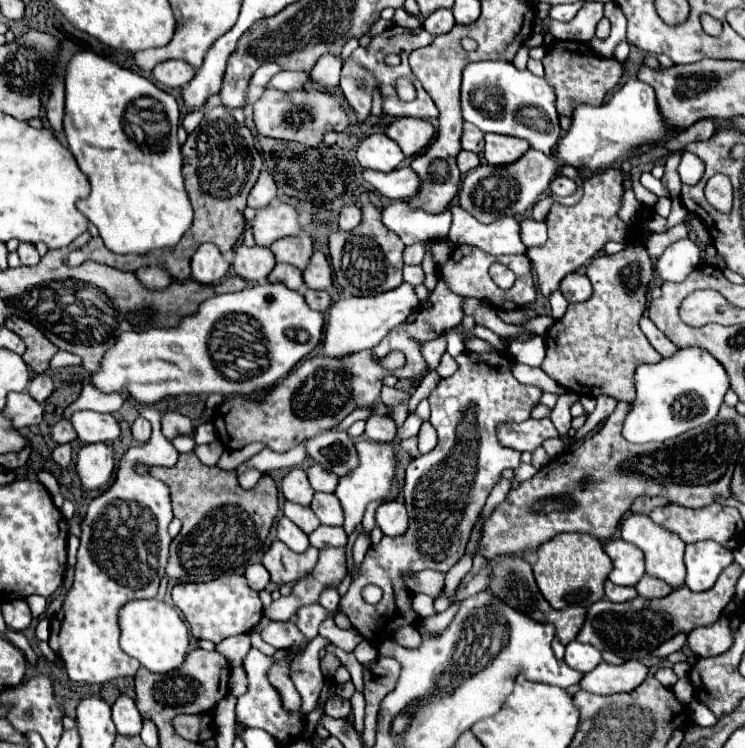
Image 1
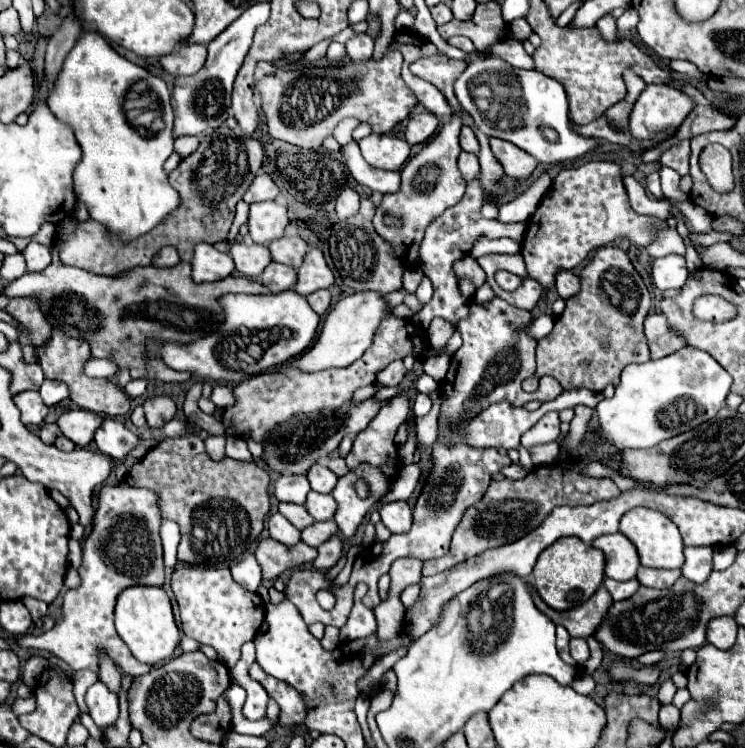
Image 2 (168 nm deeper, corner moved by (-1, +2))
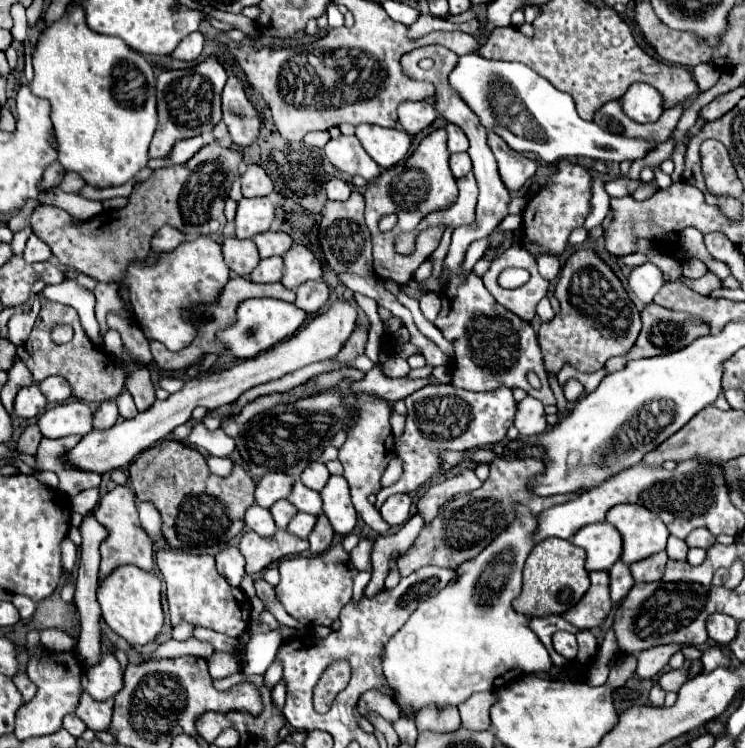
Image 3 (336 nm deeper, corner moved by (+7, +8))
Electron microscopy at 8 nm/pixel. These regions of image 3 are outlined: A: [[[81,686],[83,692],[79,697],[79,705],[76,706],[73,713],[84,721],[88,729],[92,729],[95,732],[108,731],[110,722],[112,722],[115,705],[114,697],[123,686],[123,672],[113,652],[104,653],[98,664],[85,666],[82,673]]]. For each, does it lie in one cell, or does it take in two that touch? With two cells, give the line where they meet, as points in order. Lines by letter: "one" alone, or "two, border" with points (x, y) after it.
A: two, border (83, 692), (86, 692), (96, 700), (113, 698)

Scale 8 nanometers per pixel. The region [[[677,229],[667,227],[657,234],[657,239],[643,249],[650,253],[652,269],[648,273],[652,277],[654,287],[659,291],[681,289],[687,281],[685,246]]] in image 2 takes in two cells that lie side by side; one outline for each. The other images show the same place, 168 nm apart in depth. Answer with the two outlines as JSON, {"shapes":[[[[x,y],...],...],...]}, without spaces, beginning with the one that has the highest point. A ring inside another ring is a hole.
{"shapes":[[[[667,227],[657,234],[657,239],[651,245],[643,249],[644,253],[650,253],[650,259],[662,258],[667,255],[675,254],[678,256],[685,255],[685,246],[683,238],[680,237],[677,229]]],[[[671,254],[662,258],[653,258],[650,262],[652,269],[649,268],[647,272],[652,277],[654,287],[659,291],[681,289],[689,277],[684,256]]]]}

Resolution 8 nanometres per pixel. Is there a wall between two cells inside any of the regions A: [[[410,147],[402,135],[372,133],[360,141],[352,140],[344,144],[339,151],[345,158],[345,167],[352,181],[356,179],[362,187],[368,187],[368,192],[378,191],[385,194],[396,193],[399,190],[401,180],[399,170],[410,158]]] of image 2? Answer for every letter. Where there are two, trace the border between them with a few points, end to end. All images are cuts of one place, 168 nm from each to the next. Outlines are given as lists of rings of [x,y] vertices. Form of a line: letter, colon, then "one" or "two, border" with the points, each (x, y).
A: two, border (357, 141), (361, 155), (370, 164), (377, 168), (398, 171)

